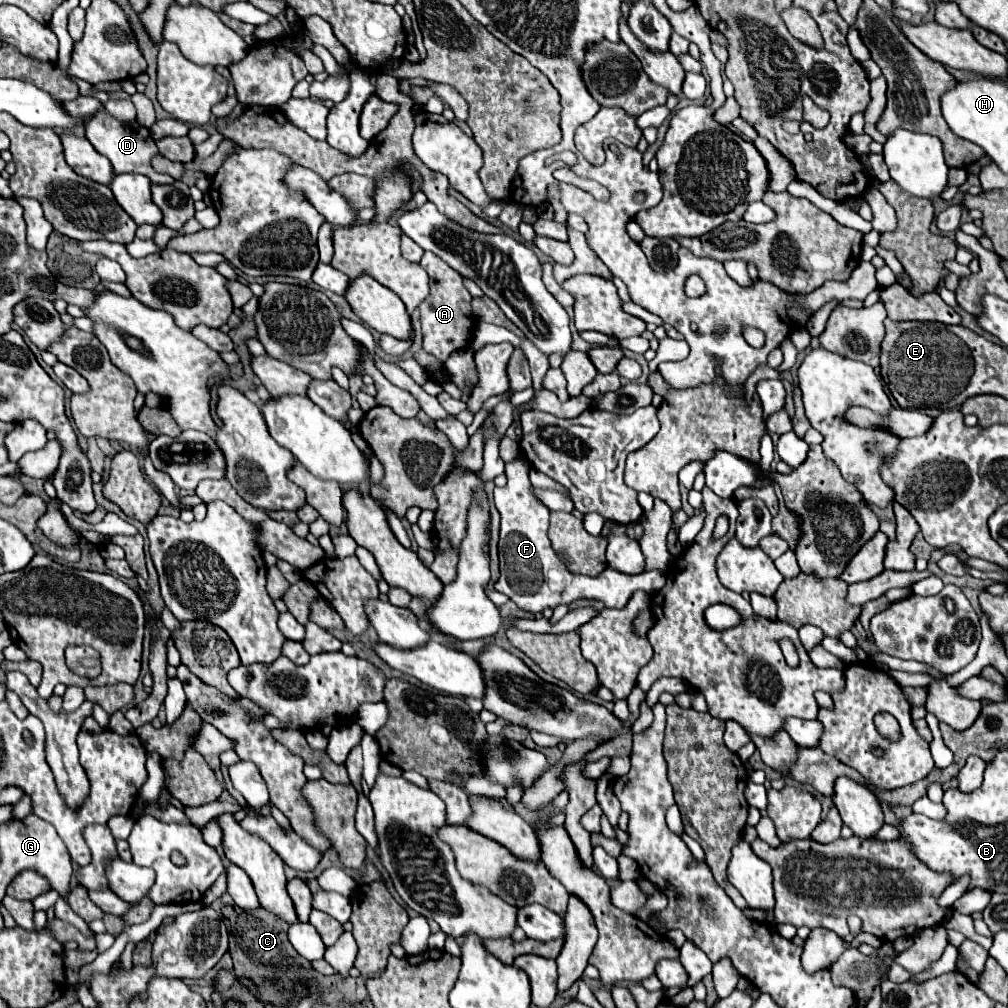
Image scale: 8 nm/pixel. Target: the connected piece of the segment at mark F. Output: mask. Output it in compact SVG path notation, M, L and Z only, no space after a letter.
M520 458L506 462L506 478L508 484L504 488L494 488L494 504L502 516L500 526L500 580L496 582L496 590L506 594L516 606L526 612L538 614L544 608L556 608L560 604L572 604L574 600L600 600L606 608L624 608L634 590L656 592L666 584L666 574L662 570L642 572L638 576L626 576L616 572L614 568L606 568L598 576L582 576L570 574L564 562L548 542L548 526L550 526L550 508L544 506L532 492L532 484L528 480L530 466Z

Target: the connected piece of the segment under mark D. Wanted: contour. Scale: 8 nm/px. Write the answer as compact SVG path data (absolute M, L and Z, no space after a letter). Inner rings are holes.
M104 108L96 112L98 118L92 118L84 128L86 128L86 138L90 140L90 144L102 154L106 156L112 166L114 166L114 172L116 174L146 174L150 178L150 182L156 182L156 184L170 184L174 182L172 176L168 174L160 174L152 168L150 164L150 158L154 154L158 154L158 148L150 136L150 130L148 128L142 128L138 122L120 122L116 118L112 118Z

